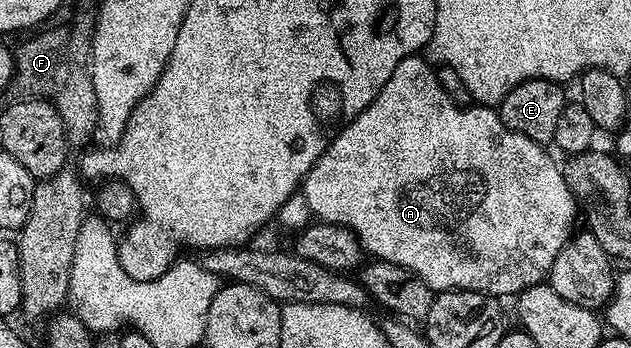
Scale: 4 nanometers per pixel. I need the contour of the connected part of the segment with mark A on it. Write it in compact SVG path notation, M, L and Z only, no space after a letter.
M418 54L409 56L400 62L400 66L396 66L396 70L392 70L392 78L384 82L384 90L380 90L374 101L334 137L321 158L312 166L300 185L301 195L306 195L307 206L318 215L315 217L321 223L337 224L340 228L354 232L363 249L373 259L412 270L412 274L421 278L435 293L484 292L495 298L517 297L525 288L541 284L549 277L552 262L556 262L556 254L560 254L575 231L574 215L577 217L580 212L578 202L568 186L563 169L554 165L553 158L546 153L549 151L543 145L524 134L516 134L516 130L508 130L493 107L477 102L463 106L448 98L444 86L440 86L438 81L435 65L429 59L422 58Z

